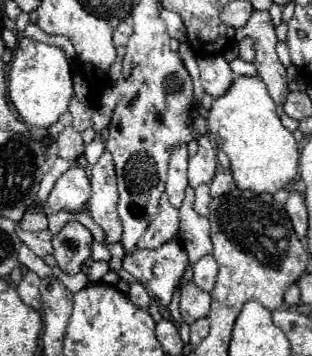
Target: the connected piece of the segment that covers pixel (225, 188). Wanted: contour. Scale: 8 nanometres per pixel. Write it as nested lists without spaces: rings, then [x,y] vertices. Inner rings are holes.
[[[228,171],[218,173],[218,175],[212,179],[212,183],[210,183],[210,193],[212,193],[212,197],[220,197],[220,195],[228,193],[230,189],[232,189],[232,177],[230,177]]]

